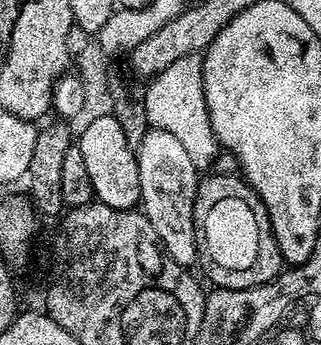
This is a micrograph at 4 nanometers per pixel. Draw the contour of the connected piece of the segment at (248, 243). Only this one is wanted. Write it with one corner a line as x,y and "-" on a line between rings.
239,175
236,176
208,176
205,180
203,177
196,185
194,222
196,223
196,251
198,253
198,264
199,267
204,267
205,274
213,280
213,285
215,285
216,288
253,288
259,284
265,284
266,282
275,280
286,264
284,257
280,255
280,247
276,241
275,232
272,229
272,222
268,217
266,206
260,200
260,196
248,185
248,181
241,178

